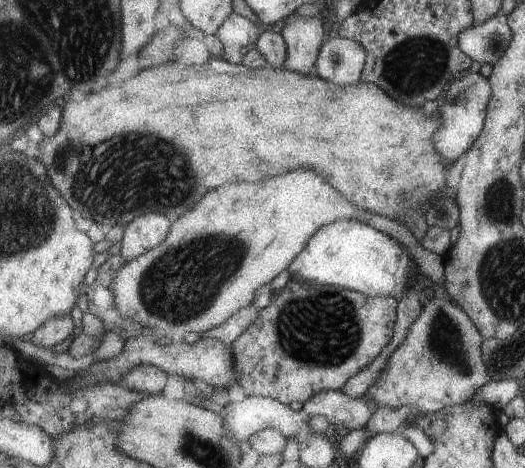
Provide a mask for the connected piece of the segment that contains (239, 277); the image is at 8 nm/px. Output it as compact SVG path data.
M298 169L262 183L232 183L230 187L224 185L210 191L210 195L206 195L196 209L174 220L164 242L127 261L118 270L113 281L115 306L119 312L139 322L145 331L153 332L159 339L182 339L183 335L192 331L199 335L208 332L209 335L210 331L224 325L238 310L251 306L258 290L287 270L322 227L338 220L364 222L394 235L404 247L414 251L414 233L406 225L359 208L318 173L310 169Z

